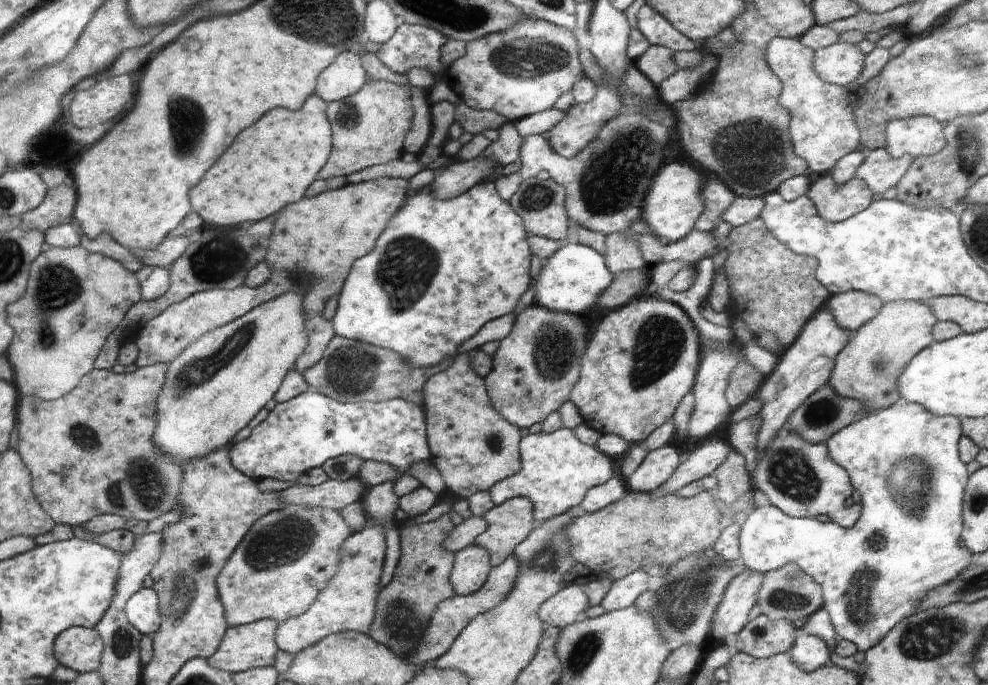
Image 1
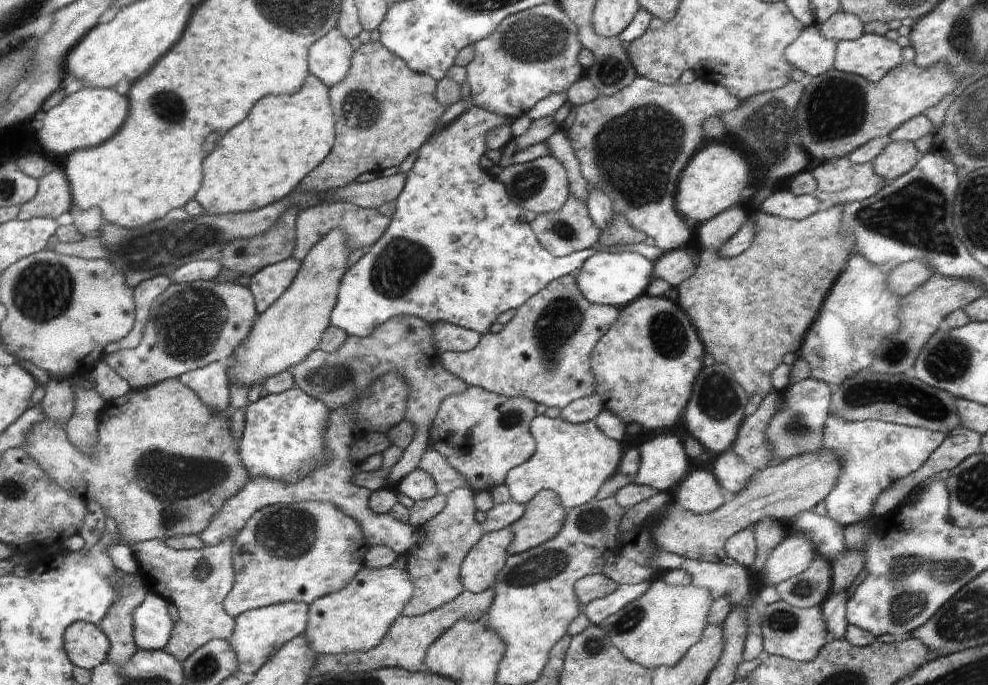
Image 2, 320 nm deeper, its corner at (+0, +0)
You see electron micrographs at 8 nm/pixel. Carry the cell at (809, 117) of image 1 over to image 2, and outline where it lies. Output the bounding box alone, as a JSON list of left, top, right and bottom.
[784,25,837,78]

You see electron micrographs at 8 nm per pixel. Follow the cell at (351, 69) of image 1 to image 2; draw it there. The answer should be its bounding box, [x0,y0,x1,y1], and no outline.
[308,26,352,86]

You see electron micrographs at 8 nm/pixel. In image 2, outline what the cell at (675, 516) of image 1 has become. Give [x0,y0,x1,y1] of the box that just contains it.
[653,447,843,563]

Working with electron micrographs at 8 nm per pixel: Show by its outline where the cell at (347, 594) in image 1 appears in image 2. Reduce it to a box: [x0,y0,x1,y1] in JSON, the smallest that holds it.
[305,565,414,655]

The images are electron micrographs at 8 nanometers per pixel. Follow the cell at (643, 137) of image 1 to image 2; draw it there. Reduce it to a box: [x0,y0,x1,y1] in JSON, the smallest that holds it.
[566,75,738,253]

